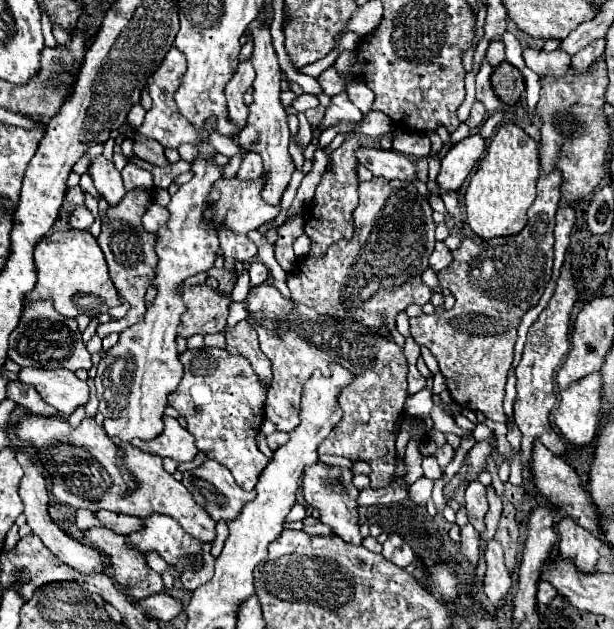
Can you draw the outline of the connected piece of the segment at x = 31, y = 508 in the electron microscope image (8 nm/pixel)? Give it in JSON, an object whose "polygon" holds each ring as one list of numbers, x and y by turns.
{"polygon":[[19,450,17,452,17,460,23,468,23,478,19,482,19,496,25,504,25,516,27,516,27,524,31,528,33,534,37,534,43,544,47,548,51,548,51,552,55,552,55,556,65,562,67,566,75,568,77,572,81,574,99,574,99,572,105,572,105,564,103,564,103,558,101,558,101,552,97,552,95,548,87,546,87,544,81,544,79,540,71,538,69,534,65,534,49,516,49,492,47,492,47,484,45,484,45,478,43,478,43,472,35,466,35,462,31,460,31,456,25,452,25,450]]}

